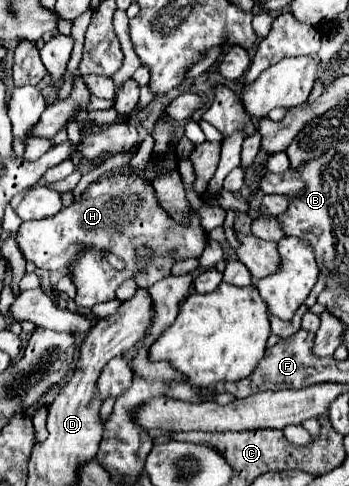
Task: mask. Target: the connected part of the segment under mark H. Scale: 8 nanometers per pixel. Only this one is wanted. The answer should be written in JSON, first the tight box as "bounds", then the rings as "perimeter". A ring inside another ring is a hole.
{"bounds":[17,173,207,309],"perimeter":[[[111,173],[103,179],[93,181],[77,201],[73,201],[69,207],[61,209],[57,215],[47,217],[47,219],[37,219],[37,221],[25,221],[17,231],[17,241],[19,247],[25,255],[27,261],[35,263],[35,267],[39,269],[65,269],[67,265],[71,267],[71,277],[73,283],[77,287],[77,295],[75,295],[75,303],[77,307],[85,307],[91,309],[97,303],[115,299],[115,291],[117,287],[127,281],[133,279],[137,269],[137,247],[149,247],[153,243],[153,251],[159,251],[161,255],[173,255],[175,261],[183,261],[183,259],[199,259],[205,243],[207,243],[207,233],[201,225],[201,217],[199,213],[189,207],[189,223],[179,223],[171,217],[171,213],[161,207],[153,185],[143,179],[143,175],[131,175],[131,173]],[[103,251],[115,253],[117,257],[121,257],[125,261],[125,271],[115,271],[111,269],[109,261],[101,255]]]}

